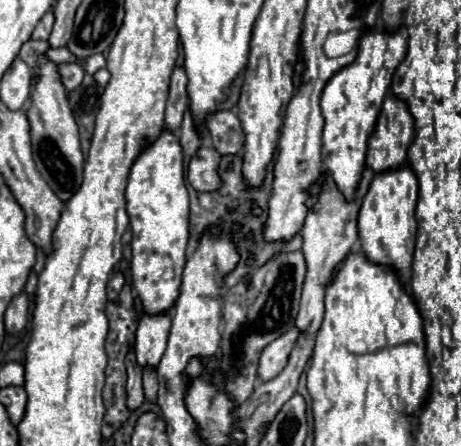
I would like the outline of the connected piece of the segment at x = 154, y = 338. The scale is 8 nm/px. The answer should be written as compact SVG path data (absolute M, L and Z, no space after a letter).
M170 312L144 314L136 328L136 358L140 366L156 366L164 354L172 316Z

